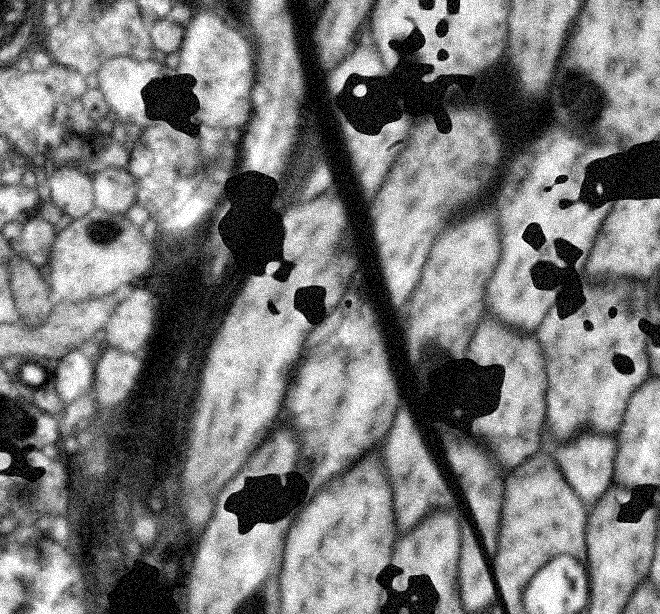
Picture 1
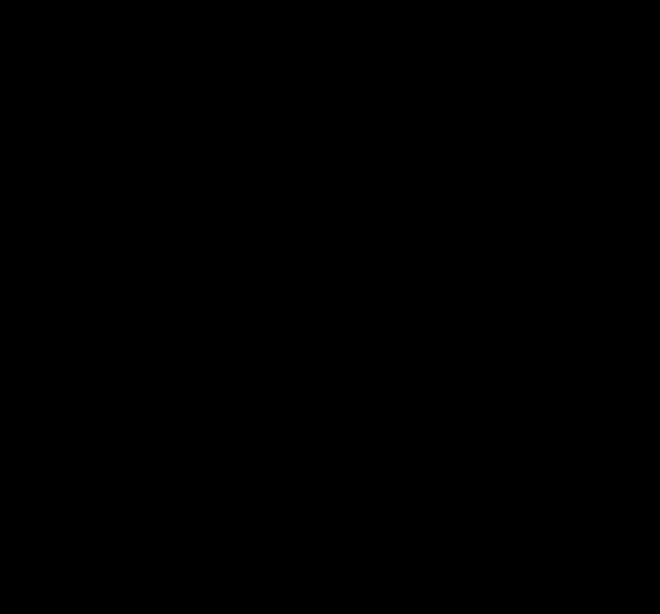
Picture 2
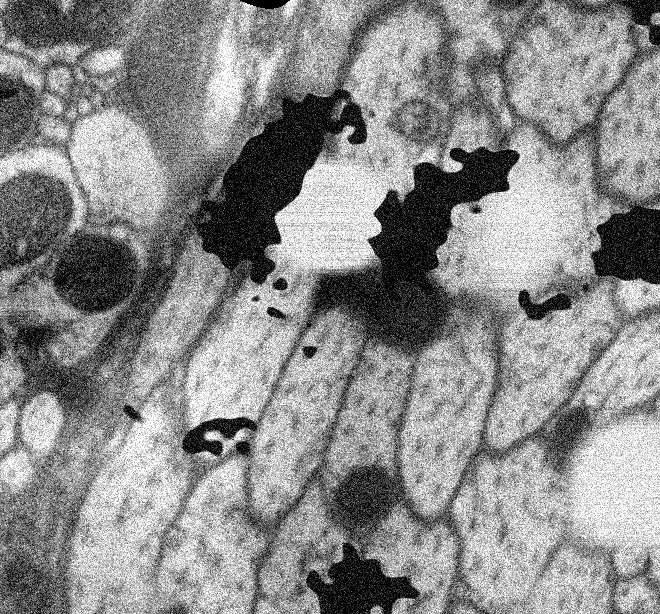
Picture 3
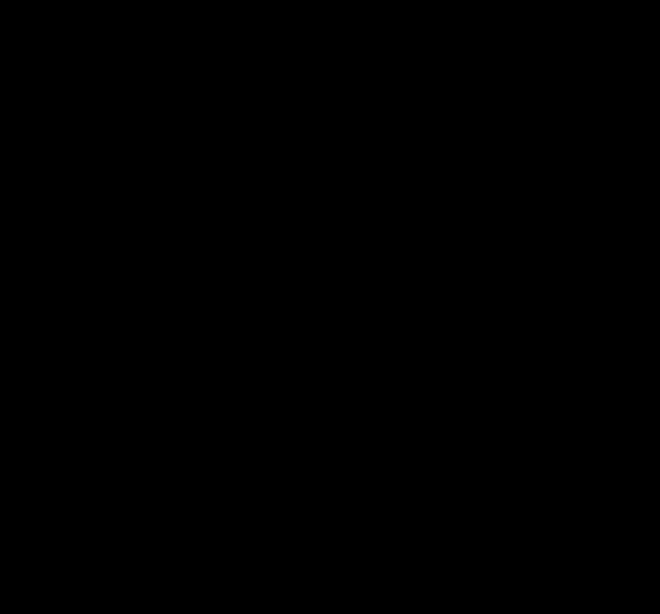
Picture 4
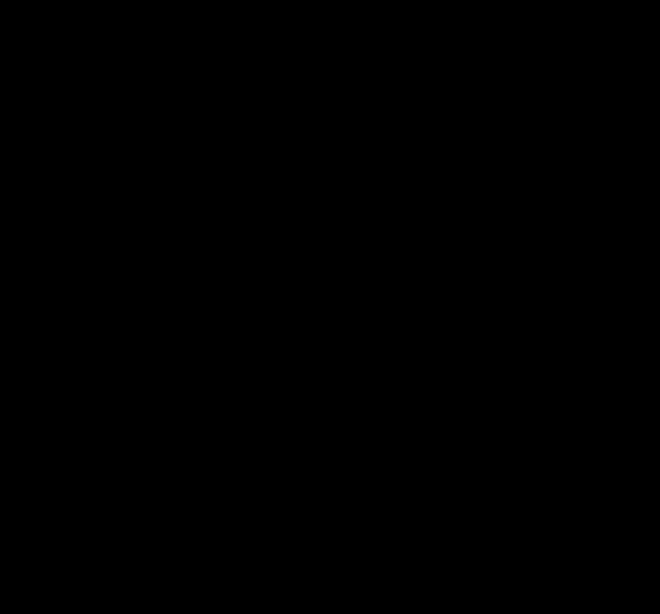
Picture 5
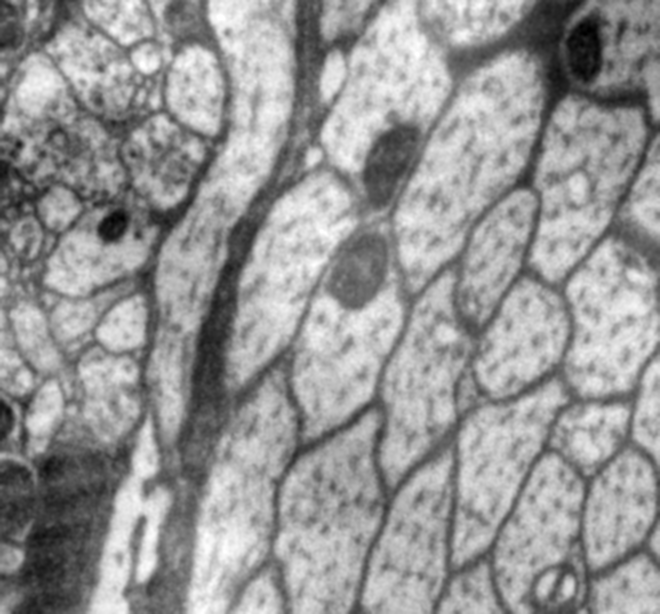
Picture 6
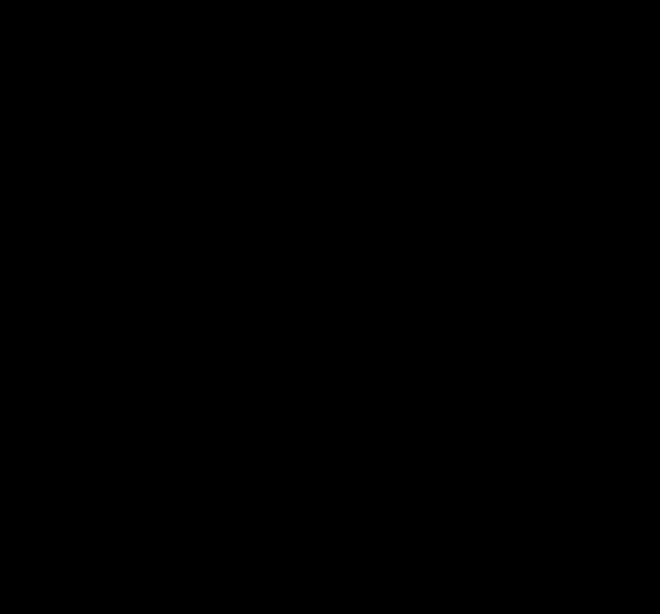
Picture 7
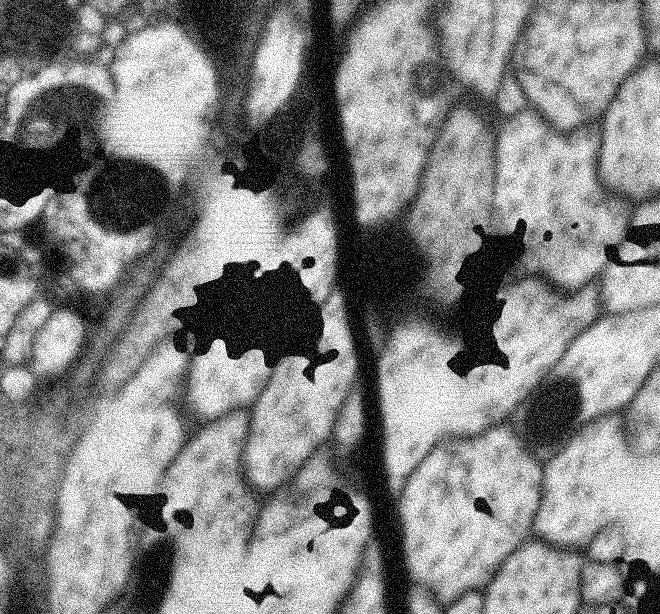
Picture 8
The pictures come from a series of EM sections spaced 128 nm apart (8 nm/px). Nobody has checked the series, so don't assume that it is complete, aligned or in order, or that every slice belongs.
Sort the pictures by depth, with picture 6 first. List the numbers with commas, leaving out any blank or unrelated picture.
6, 1, 3, 8

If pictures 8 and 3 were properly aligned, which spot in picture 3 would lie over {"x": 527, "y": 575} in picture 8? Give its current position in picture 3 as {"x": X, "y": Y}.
{"x": 558, "y": 608}

